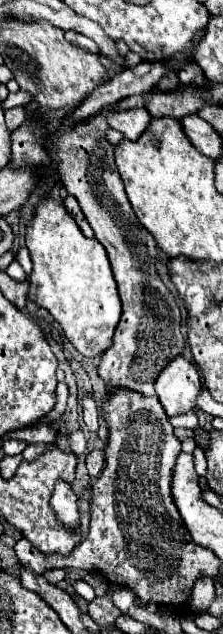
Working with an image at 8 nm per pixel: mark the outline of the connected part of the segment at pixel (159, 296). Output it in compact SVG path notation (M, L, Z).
M129 96L109 110L93 116L85 124L73 128L61 126L49 140L47 150L59 168L63 186L71 196L77 198L87 222L95 232L95 238L105 246L123 302L123 314L113 336L113 346L103 352L97 374L103 378L109 392L127 388L143 396L155 396L153 384L159 372L175 356L179 356L185 346L185 338L181 334L181 314L173 296L155 272L157 244L133 212L113 160L113 146L103 136L109 128L106 121L109 111L139 106L143 106L143 96Z

